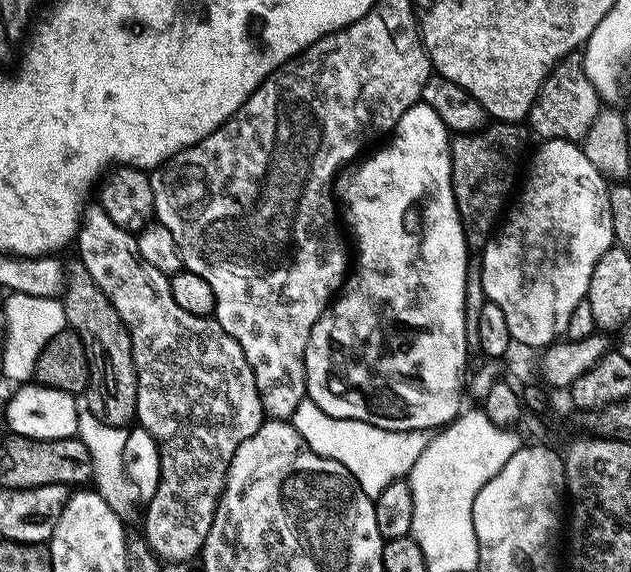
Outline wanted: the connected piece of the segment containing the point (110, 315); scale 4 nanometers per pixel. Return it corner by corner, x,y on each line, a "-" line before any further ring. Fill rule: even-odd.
76,265
76,279
66,279
66,288
62,296
65,316
70,317
71,330
78,328
94,331
94,335
102,337
102,343
106,349
110,349
110,357
114,367
122,369
118,371
118,379
106,379
102,383
102,422
106,425
127,428
136,419
136,406
132,404
132,374
136,372
136,366
132,360
132,334
126,329
122,317
118,317
118,309
114,309
109,292
97,280
88,276
88,270
82,265
-
110,413
110,417
108,417
-
106,417
108,420
106,421

